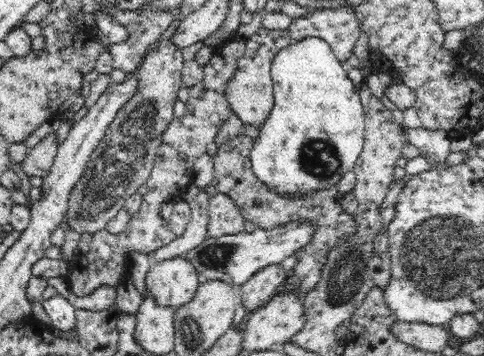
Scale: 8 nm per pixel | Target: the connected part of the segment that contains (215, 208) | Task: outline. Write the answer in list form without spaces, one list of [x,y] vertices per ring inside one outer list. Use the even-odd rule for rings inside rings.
[[[217,192],[210,198],[208,237],[238,234],[244,230],[246,219],[237,204],[227,195]]]

